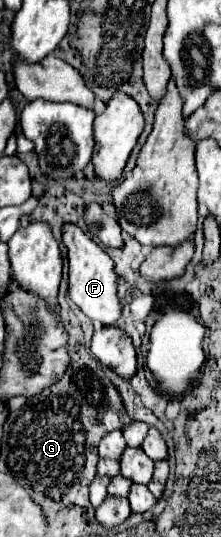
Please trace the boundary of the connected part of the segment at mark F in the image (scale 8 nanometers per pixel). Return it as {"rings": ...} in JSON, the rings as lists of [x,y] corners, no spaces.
{"rings":[[[66,223],[62,227],[62,241],[68,249],[70,261],[70,299],[88,315],[92,321],[100,325],[114,325],[122,315],[122,303],[118,299],[118,277],[114,273],[112,259],[102,251],[98,243],[94,243],[80,227]]]}

